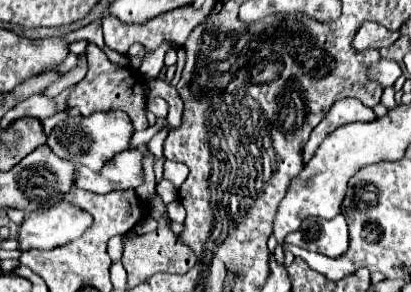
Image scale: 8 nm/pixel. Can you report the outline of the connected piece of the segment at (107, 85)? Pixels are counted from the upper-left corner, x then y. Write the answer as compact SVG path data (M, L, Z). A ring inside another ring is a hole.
M89 42L87 44L87 60L89 60L89 72L87 76L71 90L67 98L67 108L79 108L83 116L89 116L97 110L123 110L129 114L133 122L133 132L147 128L147 116L145 116L145 88L143 88L143 76L137 70L131 70L127 66L113 64L105 52Z

